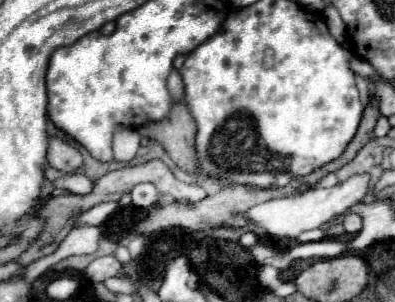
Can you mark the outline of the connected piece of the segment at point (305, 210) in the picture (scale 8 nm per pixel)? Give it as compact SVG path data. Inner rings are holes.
M355 174L351 178L347 178L345 182L333 186L333 188L313 188L307 190L299 196L293 198L275 198L269 202L263 202L255 208L251 208L247 212L247 216L257 222L261 228L265 228L267 234L277 236L277 238L297 238L301 232L305 230L313 230L319 228L323 224L327 224L329 220L341 216L347 208L351 208L353 204L361 204L363 198L367 196L369 188L371 188L371 176L365 174Z

